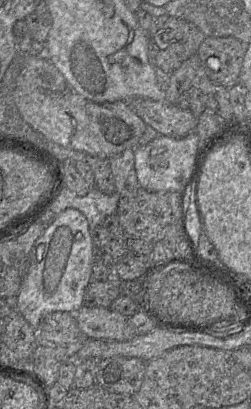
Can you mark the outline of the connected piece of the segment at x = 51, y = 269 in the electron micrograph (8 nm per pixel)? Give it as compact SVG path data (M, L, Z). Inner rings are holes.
M74 208L57 214L32 246L30 263L16 298L16 311L35 330L48 313L76 313L84 305L84 292L91 281L95 256L96 247L86 217Z

